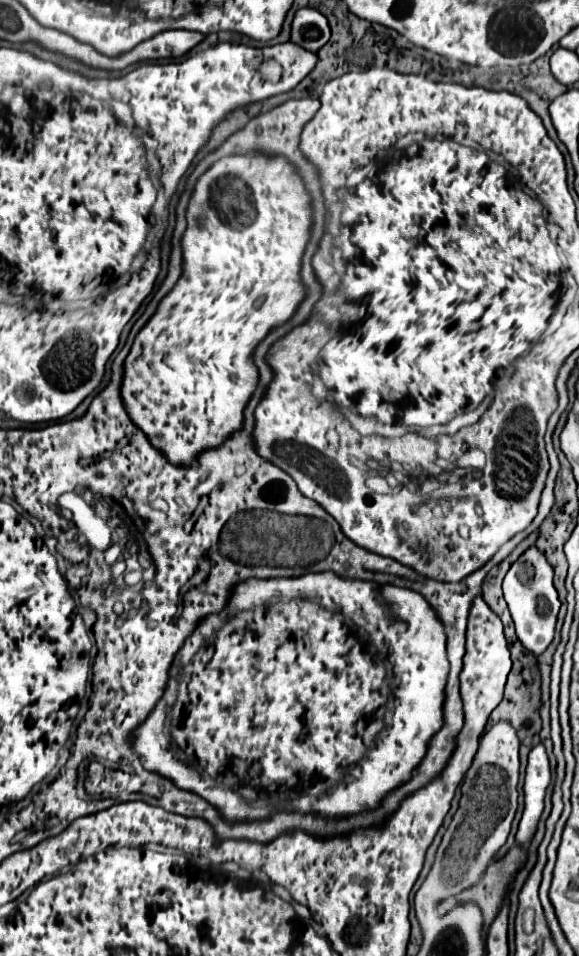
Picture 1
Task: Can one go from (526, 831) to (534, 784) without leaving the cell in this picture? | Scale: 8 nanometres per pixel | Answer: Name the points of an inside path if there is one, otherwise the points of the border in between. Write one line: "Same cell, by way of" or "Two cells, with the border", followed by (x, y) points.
Same cell, by way of (532, 808)

